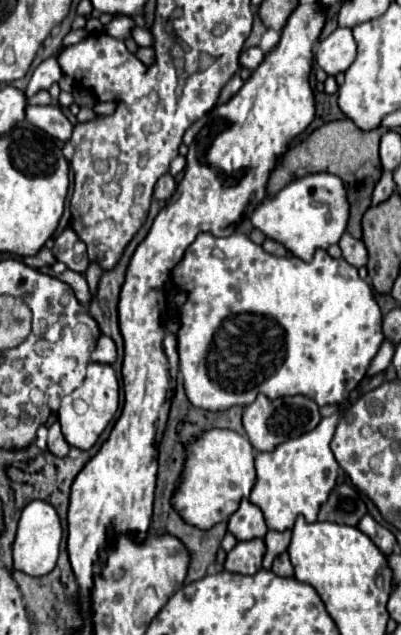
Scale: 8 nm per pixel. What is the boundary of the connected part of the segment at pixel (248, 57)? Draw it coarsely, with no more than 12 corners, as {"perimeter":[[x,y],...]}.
{"perimeter":[[249,48],[241,54],[239,64],[255,70],[263,62],[261,48]]}

